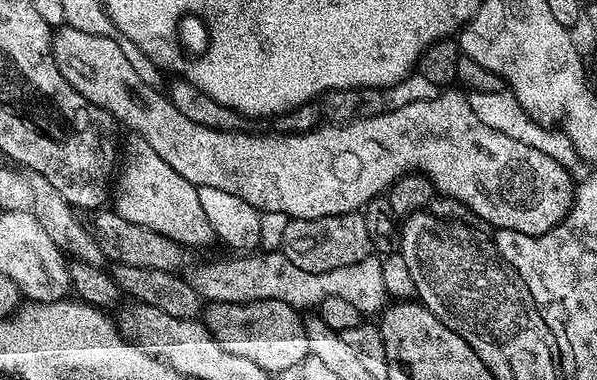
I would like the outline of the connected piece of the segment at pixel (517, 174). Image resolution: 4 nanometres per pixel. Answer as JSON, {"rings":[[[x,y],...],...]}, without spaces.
{"rings":[[[62,26],[53,33],[53,38],[56,66],[60,70],[60,74],[64,74],[64,82],[68,82],[68,86],[72,86],[72,90],[84,94],[84,98],[88,102],[92,102],[100,110],[107,112],[112,119],[118,121],[123,129],[131,128],[131,133],[148,142],[148,145],[152,146],[152,149],[156,150],[157,154],[160,154],[160,157],[164,158],[169,166],[172,166],[172,169],[176,170],[181,177],[186,178],[188,182],[197,185],[197,187],[212,186],[216,190],[225,190],[226,193],[236,194],[236,197],[244,198],[248,205],[258,208],[261,213],[275,212],[277,215],[284,215],[291,220],[303,220],[304,218],[328,218],[336,214],[356,212],[365,209],[369,200],[375,200],[378,196],[383,195],[400,177],[411,172],[421,172],[426,179],[434,183],[435,189],[441,195],[456,198],[456,202],[464,202],[464,206],[468,206],[468,210],[472,210],[481,218],[483,225],[489,226],[491,224],[491,229],[494,230],[507,228],[508,230],[520,230],[520,234],[539,236],[555,228],[566,217],[574,201],[575,177],[571,176],[568,170],[564,170],[564,166],[560,166],[560,162],[556,162],[556,158],[548,158],[548,154],[540,154],[540,150],[536,150],[532,146],[524,146],[524,142],[516,142],[516,138],[508,138],[508,134],[500,134],[500,130],[492,130],[492,126],[484,126],[484,122],[480,122],[480,118],[476,118],[476,114],[472,110],[469,95],[462,90],[457,90],[458,92],[446,90],[443,91],[446,92],[443,96],[434,96],[431,100],[410,100],[407,104],[400,105],[399,108],[391,107],[378,116],[353,120],[347,124],[326,122],[323,123],[323,128],[314,128],[311,132],[246,132],[247,130],[221,132],[215,128],[200,126],[200,122],[192,122],[192,118],[180,114],[180,110],[176,110],[176,106],[165,91],[157,92],[138,73],[137,66],[126,57],[125,50],[127,51],[127,49],[114,36],[84,34],[84,30]]]}

